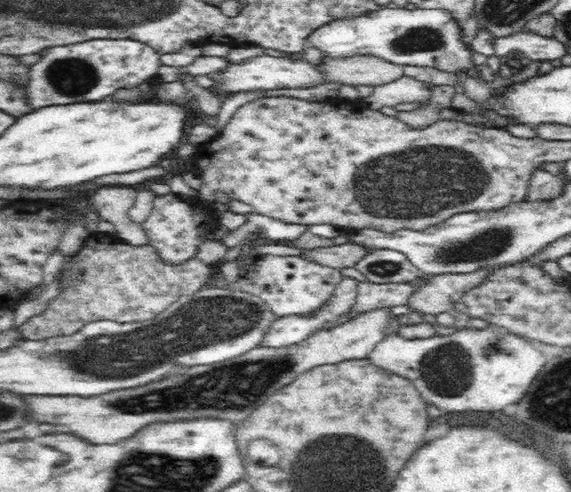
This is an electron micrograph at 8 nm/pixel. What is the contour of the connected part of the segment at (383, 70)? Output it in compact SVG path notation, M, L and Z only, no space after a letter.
M355 56L355 58L331 59L322 58L322 63L318 68L325 73L327 82L335 82L343 84L347 82L353 86L361 84L361 86L377 86L385 84L404 76L401 65L395 65L385 62L379 58L372 58L372 56Z

